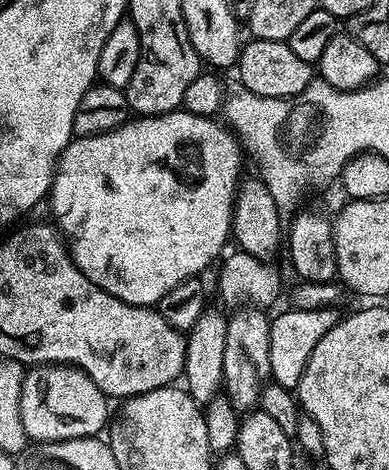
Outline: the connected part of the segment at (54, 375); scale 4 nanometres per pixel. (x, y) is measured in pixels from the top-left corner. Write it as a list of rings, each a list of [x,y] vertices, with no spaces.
[[[43,363],[31,366],[24,374],[22,391],[20,392],[20,414],[22,415],[22,427],[25,434],[33,442],[41,441],[69,441],[75,437],[95,437],[101,431],[100,428],[107,426],[110,421],[108,417],[109,398],[90,379],[90,375],[83,373],[67,363]]]

